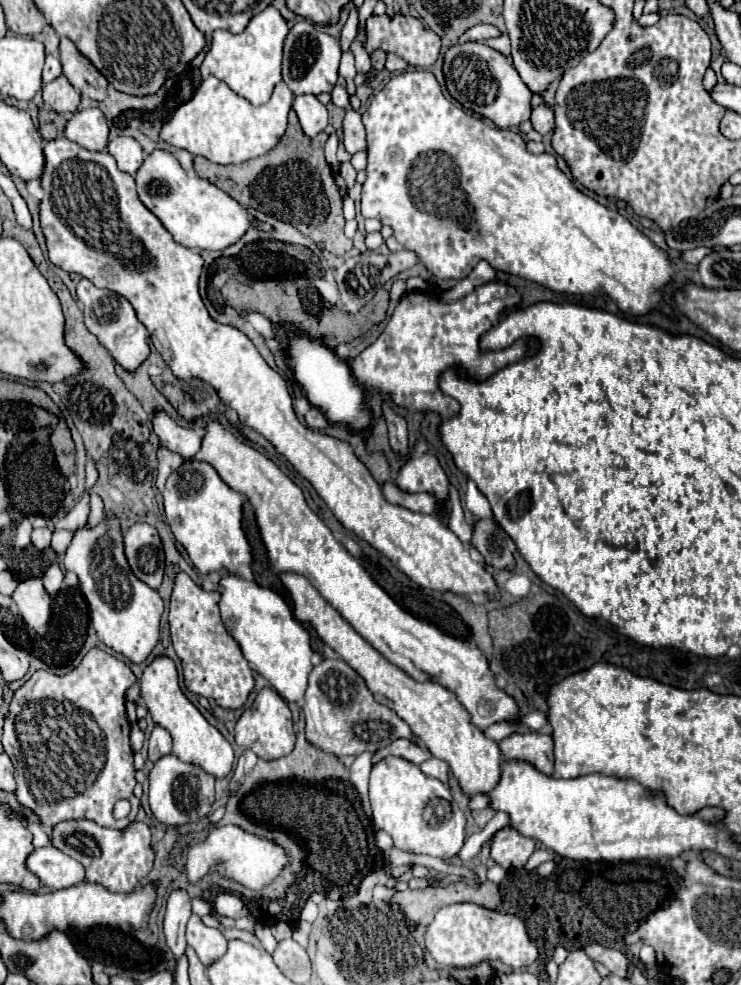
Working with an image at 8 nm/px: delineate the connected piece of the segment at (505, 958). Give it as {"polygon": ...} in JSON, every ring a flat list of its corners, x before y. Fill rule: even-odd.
{"polygon":[[450,904,440,908,426,930,426,948,438,964,462,968,476,966,486,958,500,958,510,968,526,968,538,958,538,944,528,936,526,926,518,916,500,914,478,904]]}

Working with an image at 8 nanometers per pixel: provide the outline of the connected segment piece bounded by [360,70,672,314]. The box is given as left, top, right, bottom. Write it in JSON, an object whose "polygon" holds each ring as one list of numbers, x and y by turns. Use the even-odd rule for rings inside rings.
{"polygon":[[412,70,394,76,374,96,362,124,368,142,368,178,362,186,360,212,364,218,378,218,384,226,390,226,394,238,404,248,414,250,432,276,462,280,480,260,488,260,496,270,528,278,554,292,606,292,626,314,646,314,652,308,672,314,660,300,662,290,672,280,668,256,624,216,574,188,556,166,554,156,530,154,518,132,490,128,480,118,466,114,462,106,450,102,432,72],[454,186,468,198,466,204,472,214,468,224,454,216]]}

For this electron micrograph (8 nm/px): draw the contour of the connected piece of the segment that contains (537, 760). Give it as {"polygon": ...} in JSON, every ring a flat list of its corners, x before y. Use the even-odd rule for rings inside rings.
{"polygon":[[530,732,530,734,512,734,506,740,502,740,500,750,504,758,522,758,530,764,536,764,536,768,544,774,554,772,554,754,552,754,552,736,542,732]]}

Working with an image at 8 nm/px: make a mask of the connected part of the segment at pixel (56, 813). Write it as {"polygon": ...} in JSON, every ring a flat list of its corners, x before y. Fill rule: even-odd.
{"polygon":[[92,648,80,662,78,668,74,668,72,672,57,676,56,674,50,674,46,670,38,670,30,676,30,680,26,680,12,696,10,700,10,706,8,706,8,714,4,718,4,736,2,736,2,746,4,746,4,752,10,756,12,764,14,764,14,778,16,778,16,798,18,802,24,806,24,808,30,808,34,814,38,814,42,826,46,832,50,832,50,828,54,824,58,824,60,820,76,820,76,818,88,818,88,820,94,820,96,824,104,826,104,828,126,828,134,818,136,818,136,812,140,808,140,800,132,794,134,786,136,786,136,778,134,778,134,762,132,762,132,748,130,748,130,722,128,722,128,716,126,716,126,690,136,682,136,676,134,672,118,658,114,658,112,654,100,650,100,648],[118,800,128,800,132,804,132,810,128,814,128,818,122,818,122,820,116,820,114,818,114,804]]}

